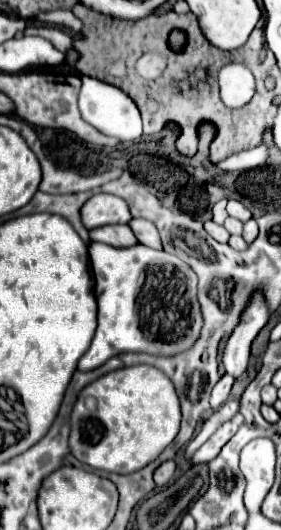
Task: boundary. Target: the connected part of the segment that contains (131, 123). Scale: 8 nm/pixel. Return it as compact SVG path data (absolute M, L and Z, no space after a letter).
M82 76L82 90L78 98L78 108L82 118L92 124L96 130L100 130L106 136L114 136L122 142L126 140L138 140L142 136L142 120L136 104L128 94L124 94L120 88L100 82L90 76Z

